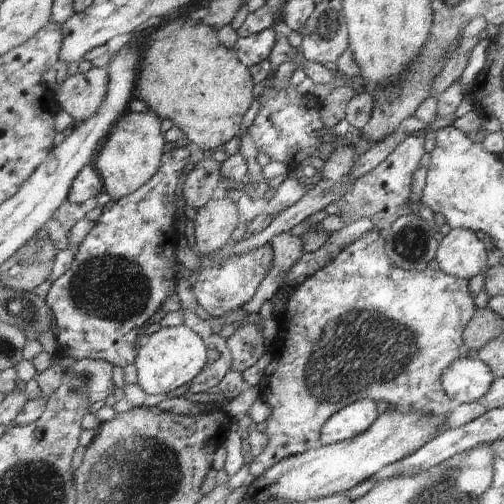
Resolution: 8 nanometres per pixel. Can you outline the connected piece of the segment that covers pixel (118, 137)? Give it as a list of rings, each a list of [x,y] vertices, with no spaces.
[[[150,110],[144,113],[131,112],[120,118],[109,133],[104,148],[96,156],[93,166],[100,173],[105,191],[112,199],[129,196],[138,191],[160,172],[165,152],[165,136],[162,119]]]

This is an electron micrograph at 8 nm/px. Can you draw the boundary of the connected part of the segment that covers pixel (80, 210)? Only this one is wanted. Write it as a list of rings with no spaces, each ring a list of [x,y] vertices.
[[[69,200],[56,210],[56,216],[45,228],[59,250],[69,248],[70,232],[80,220],[85,219],[85,216],[87,216],[87,208],[83,206],[83,203],[74,203]]]

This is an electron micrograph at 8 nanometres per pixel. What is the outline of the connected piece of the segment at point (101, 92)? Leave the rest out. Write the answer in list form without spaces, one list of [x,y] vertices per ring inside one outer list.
[[[101,67],[69,76],[56,88],[59,107],[75,121],[89,120],[104,103],[109,81],[108,69]]]

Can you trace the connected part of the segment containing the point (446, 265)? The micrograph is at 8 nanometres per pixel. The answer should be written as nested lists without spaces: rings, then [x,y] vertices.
[[[453,228],[440,240],[440,247],[435,259],[438,262],[439,268],[446,273],[469,281],[473,276],[477,276],[485,266],[487,268],[485,240],[477,238],[474,230]]]

